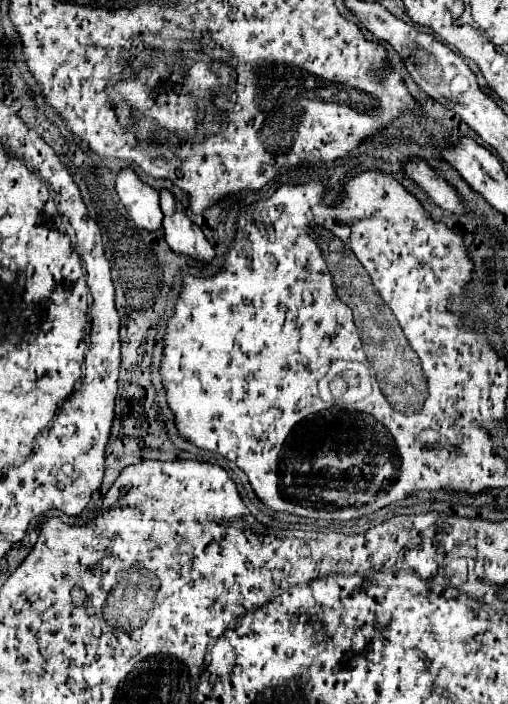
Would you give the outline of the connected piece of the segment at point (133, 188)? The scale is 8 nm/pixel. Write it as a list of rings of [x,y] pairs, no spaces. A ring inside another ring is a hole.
[[[131,166],[121,168],[121,172],[117,174],[115,190],[135,226],[149,232],[161,230],[163,214],[159,208],[159,192],[141,182]]]

